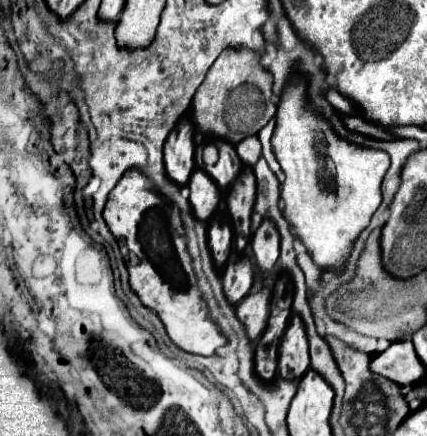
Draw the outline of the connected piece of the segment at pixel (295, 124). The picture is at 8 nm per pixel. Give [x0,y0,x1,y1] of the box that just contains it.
[272,77,390,269]

